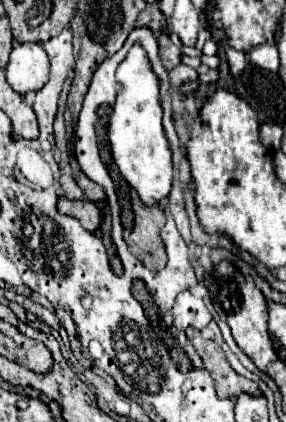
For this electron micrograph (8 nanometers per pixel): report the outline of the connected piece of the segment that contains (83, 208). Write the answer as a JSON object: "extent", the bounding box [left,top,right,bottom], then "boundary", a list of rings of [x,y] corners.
{"extent":[57,198,101,232],"boundary":[[[59,198],[57,210],[61,214],[67,214],[67,216],[77,218],[87,232],[95,232],[99,228],[99,222],[101,222],[99,208],[95,204],[91,204],[89,200],[73,202],[73,200],[67,200],[67,198]]]}

